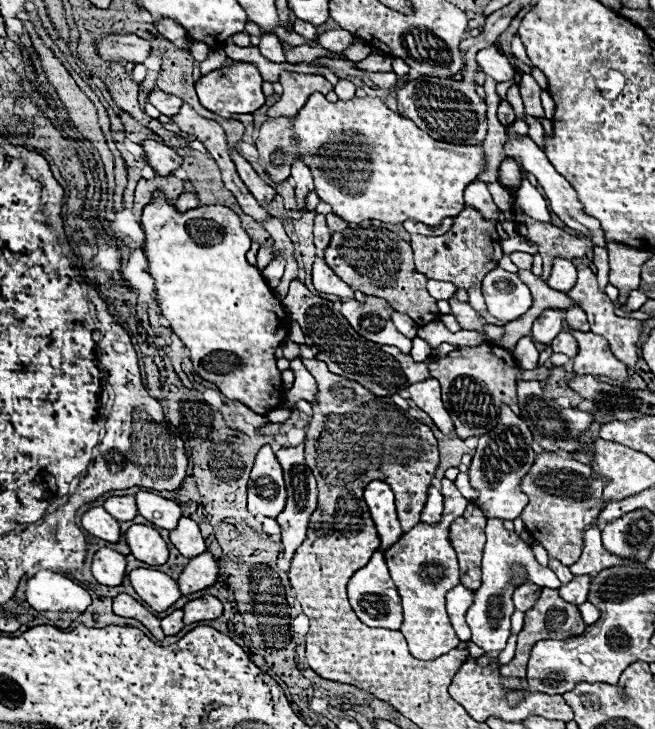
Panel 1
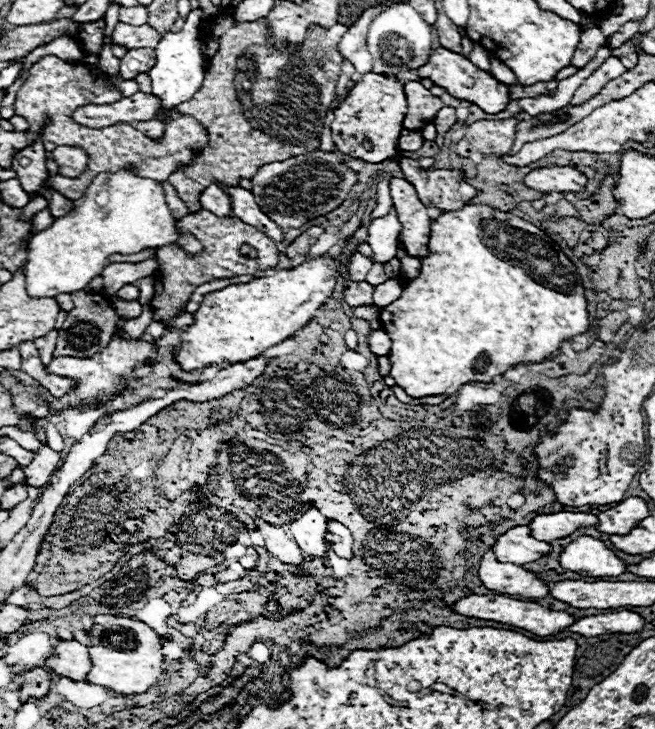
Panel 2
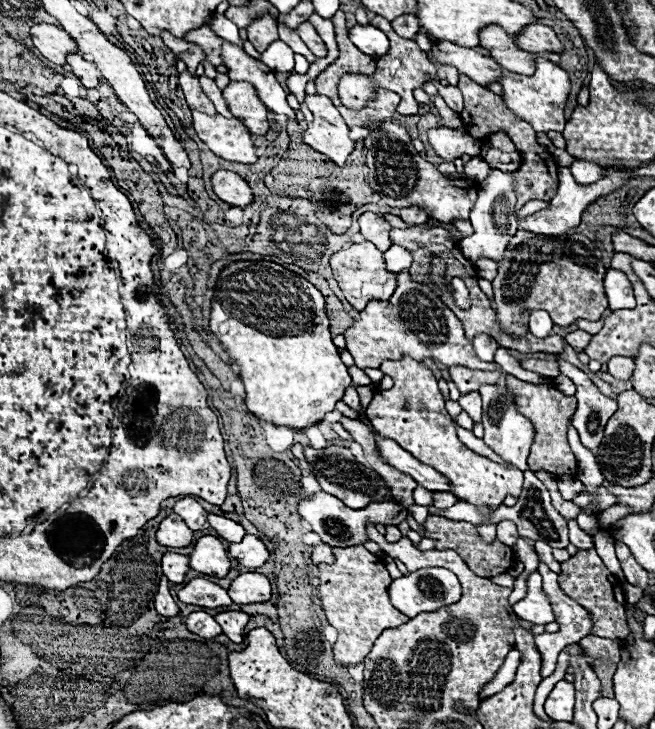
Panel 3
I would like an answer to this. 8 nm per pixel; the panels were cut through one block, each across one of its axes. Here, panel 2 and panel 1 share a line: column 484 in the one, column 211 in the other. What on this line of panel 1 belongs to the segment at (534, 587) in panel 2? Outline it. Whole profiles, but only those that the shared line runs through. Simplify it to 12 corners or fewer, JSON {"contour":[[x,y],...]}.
{"contour":[[204,552],[190,558],[178,578],[182,594],[218,582],[218,560]]}

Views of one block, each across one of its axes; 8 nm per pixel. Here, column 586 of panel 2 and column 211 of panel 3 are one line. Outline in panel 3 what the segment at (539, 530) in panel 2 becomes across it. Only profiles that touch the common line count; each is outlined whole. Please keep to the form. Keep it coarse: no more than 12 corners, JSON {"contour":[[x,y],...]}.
{"contour":[[208,514],[218,536],[240,542],[246,530],[230,518]]}

